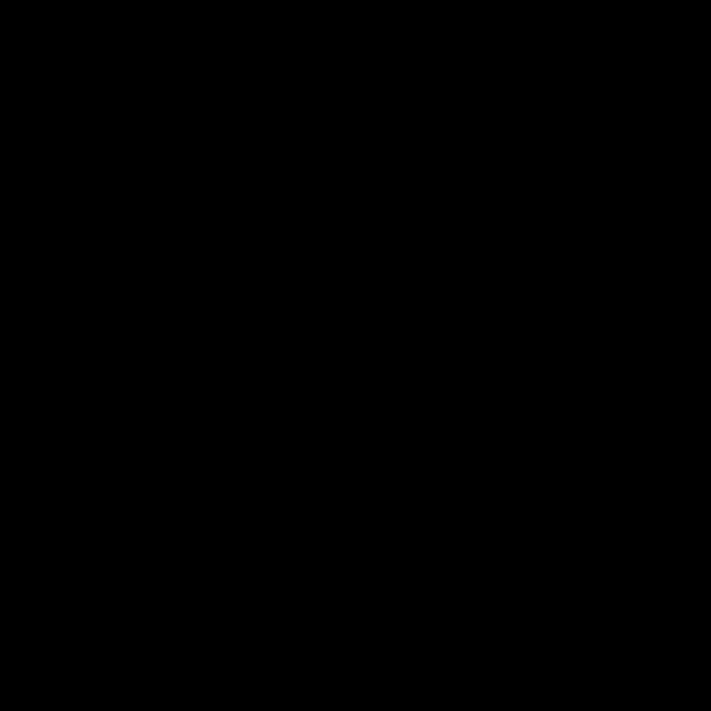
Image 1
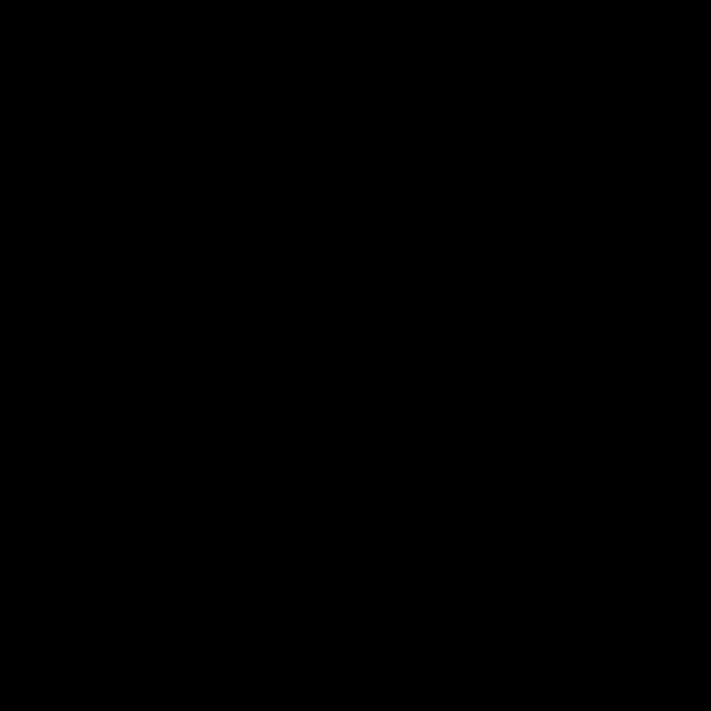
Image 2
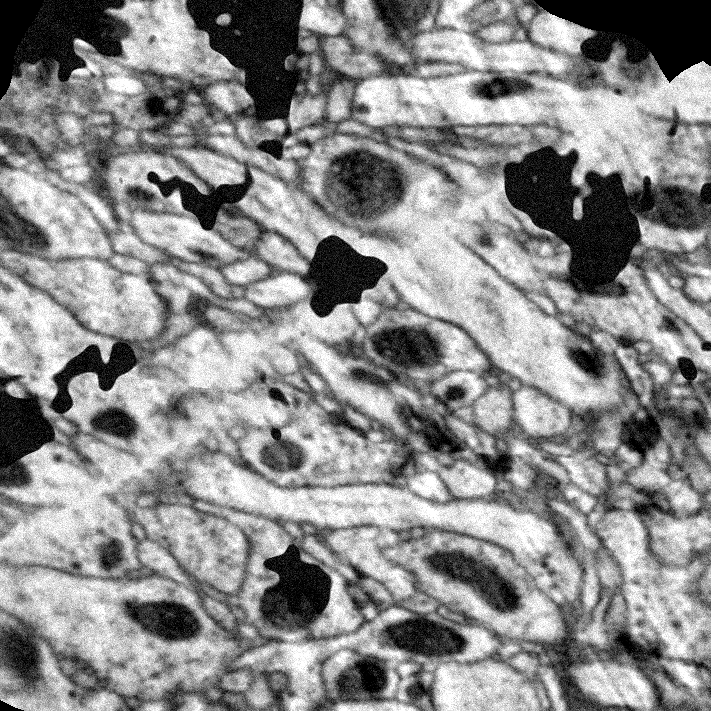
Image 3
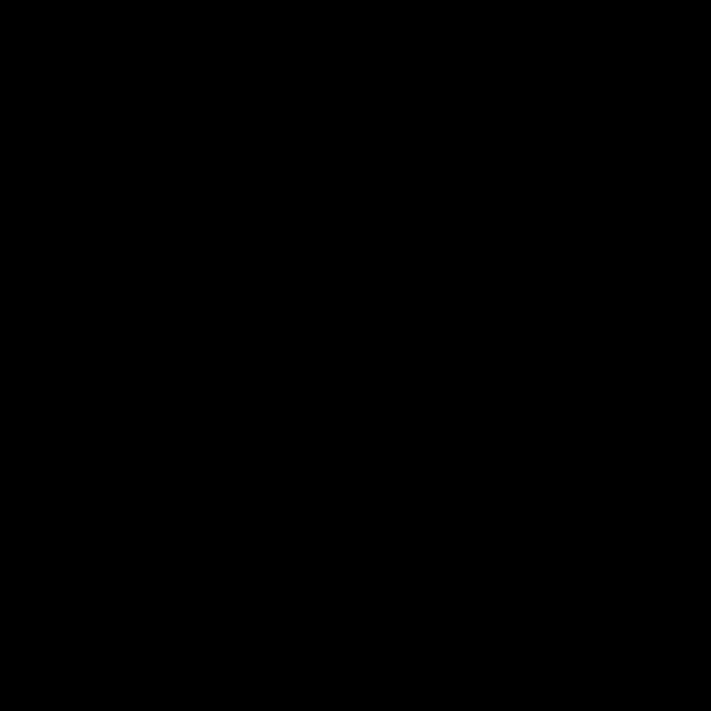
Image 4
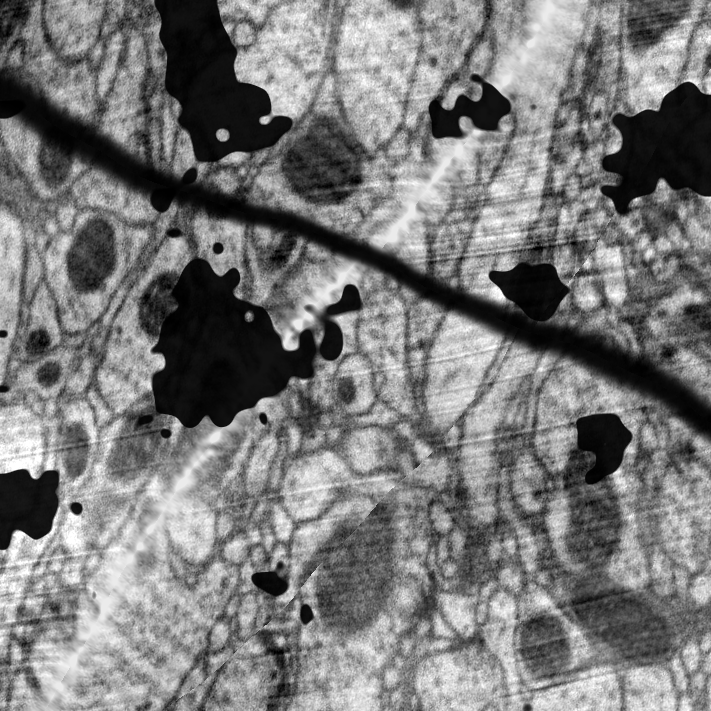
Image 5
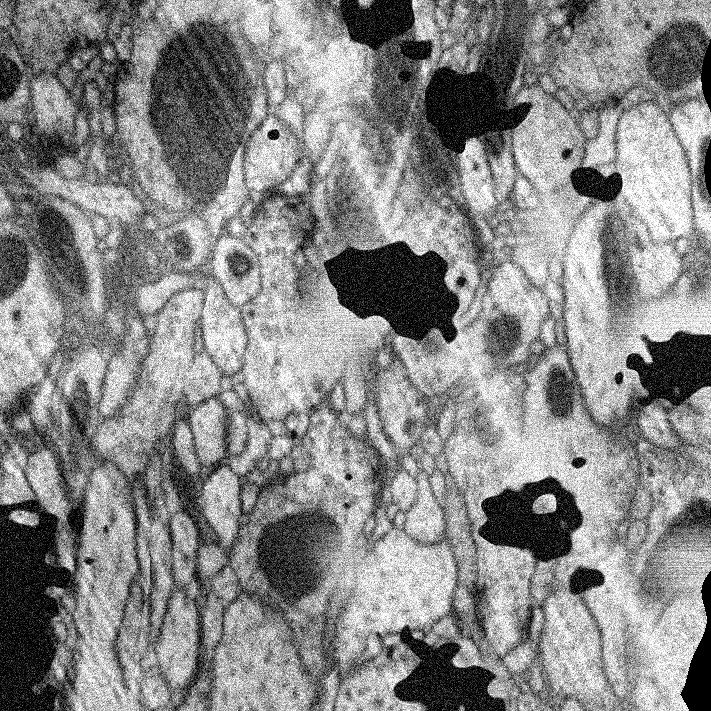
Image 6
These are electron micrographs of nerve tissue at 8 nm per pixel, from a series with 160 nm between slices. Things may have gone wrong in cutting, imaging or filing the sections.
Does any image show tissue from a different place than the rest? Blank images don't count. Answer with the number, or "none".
none

